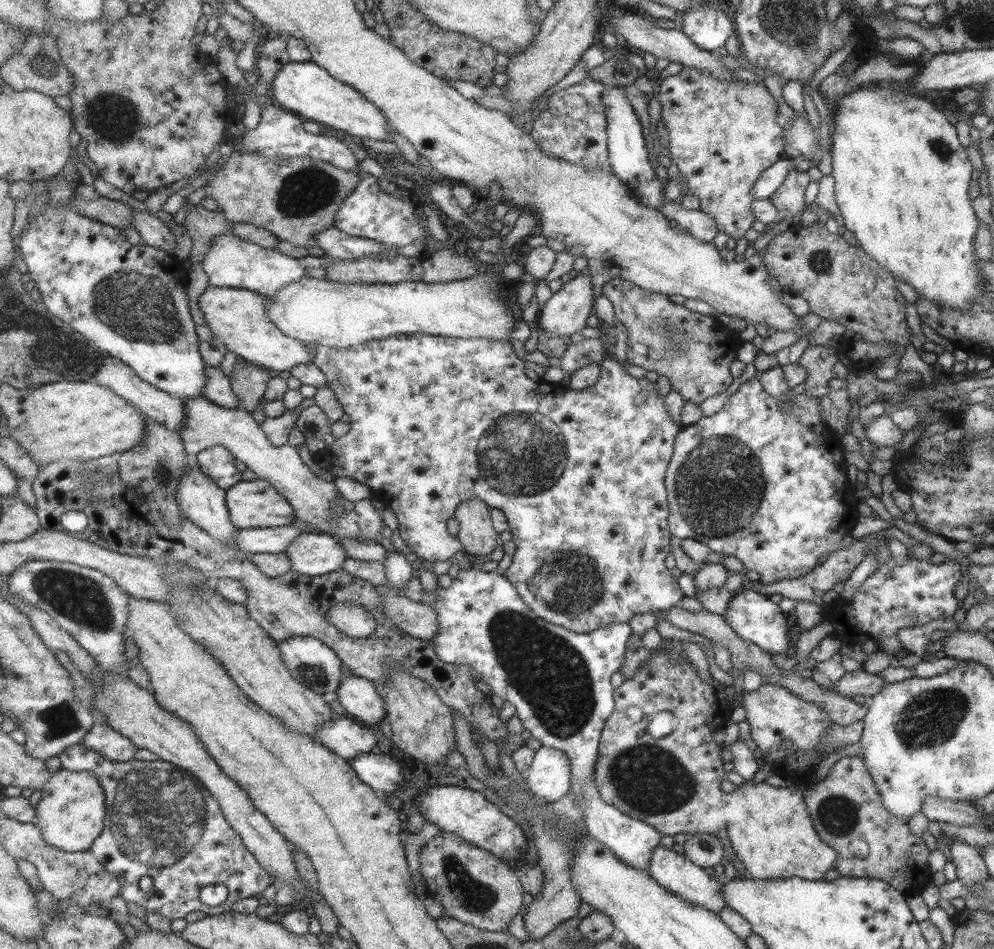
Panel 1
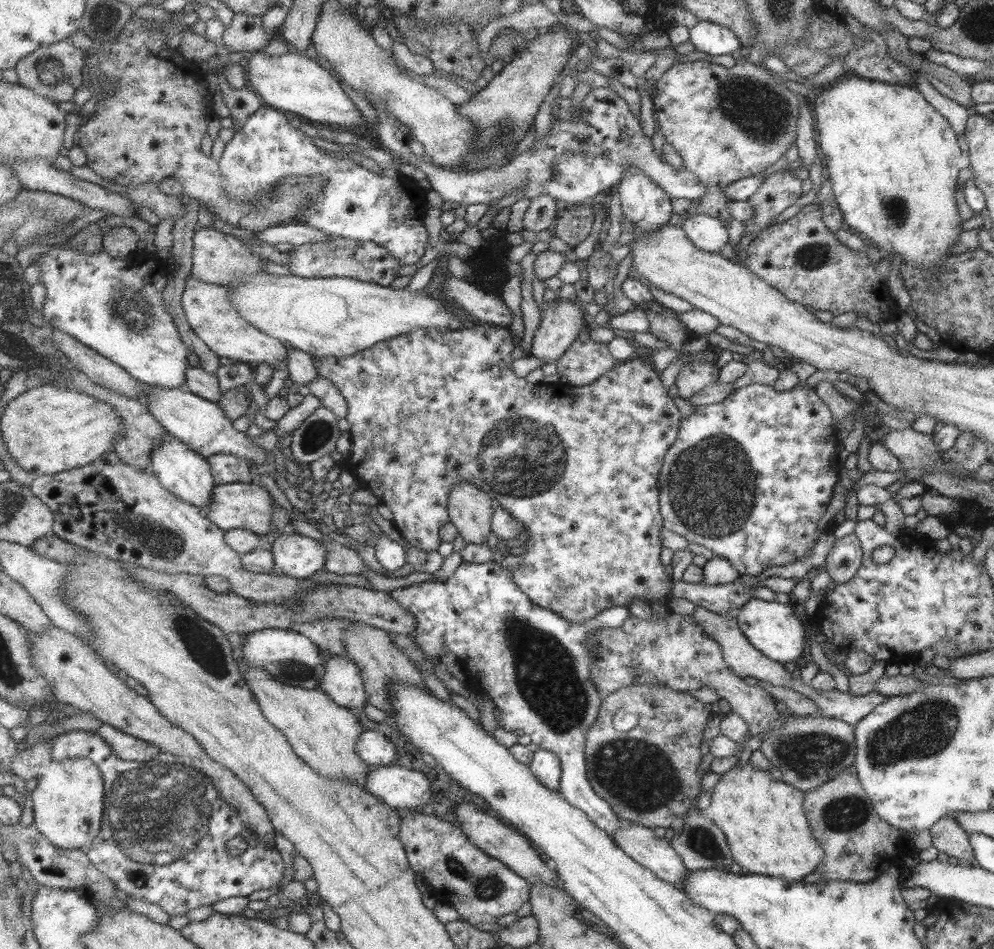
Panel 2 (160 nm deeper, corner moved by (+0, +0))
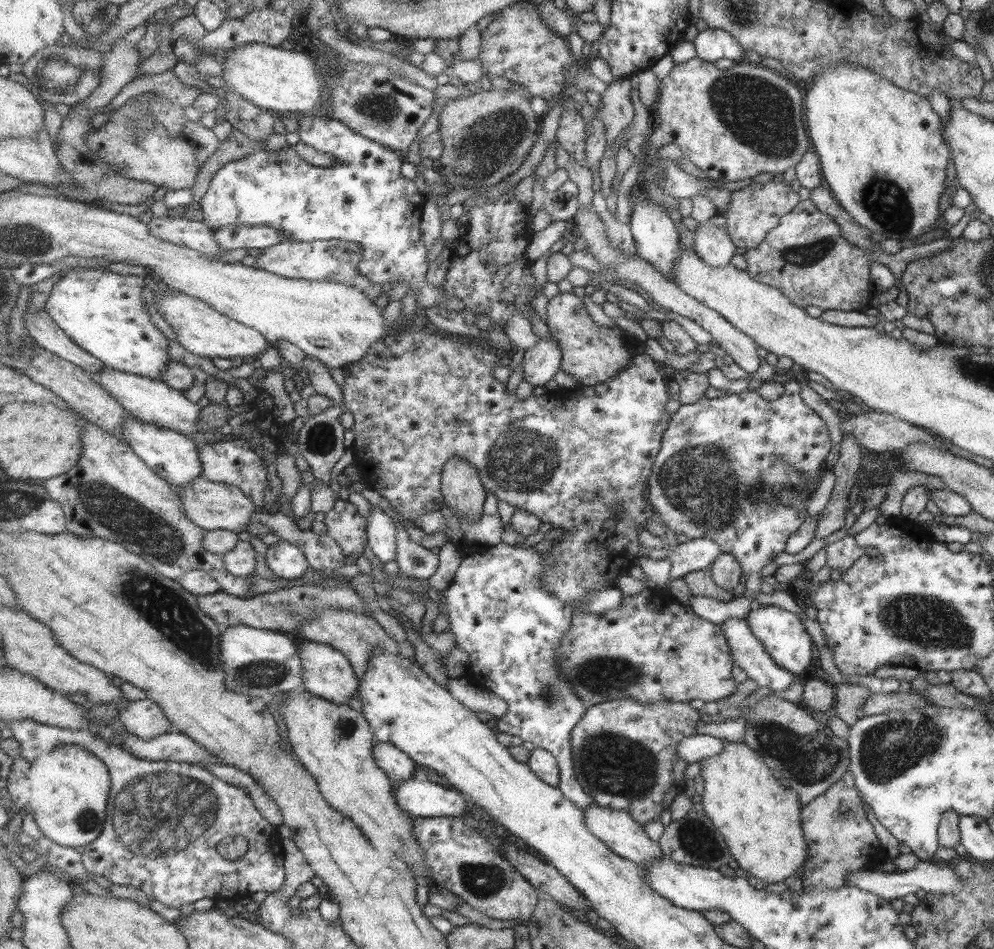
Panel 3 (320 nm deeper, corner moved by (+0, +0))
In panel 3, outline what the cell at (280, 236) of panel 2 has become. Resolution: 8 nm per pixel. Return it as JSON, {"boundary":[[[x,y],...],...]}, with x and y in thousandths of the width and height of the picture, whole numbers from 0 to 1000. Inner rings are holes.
{"boundary":[[[234,236],[216,244],[217,254],[223,263],[238,261],[271,261],[292,251],[273,238],[246,238]]]}

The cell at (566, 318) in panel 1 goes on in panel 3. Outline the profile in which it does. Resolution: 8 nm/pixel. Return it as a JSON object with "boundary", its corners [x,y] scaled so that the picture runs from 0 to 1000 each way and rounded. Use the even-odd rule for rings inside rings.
{"boundary":[[[544,356],[534,369],[527,372],[526,398],[538,407],[547,407],[563,389],[564,372],[559,358]]]}

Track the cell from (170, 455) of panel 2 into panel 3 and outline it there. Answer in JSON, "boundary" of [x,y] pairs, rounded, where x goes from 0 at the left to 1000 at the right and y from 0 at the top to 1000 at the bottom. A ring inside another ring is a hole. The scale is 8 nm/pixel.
{"boundary":[[[132,440],[132,443],[126,443],[126,447],[123,448],[121,462],[132,469],[142,485],[145,485],[160,502],[165,503],[176,514],[192,509],[204,497],[200,468],[177,453],[162,451]]]}

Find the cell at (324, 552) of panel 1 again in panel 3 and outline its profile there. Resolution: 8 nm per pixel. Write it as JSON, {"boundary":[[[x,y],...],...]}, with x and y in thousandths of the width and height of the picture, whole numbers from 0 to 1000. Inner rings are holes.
{"boundary":[[[284,568],[270,576],[267,593],[278,609],[287,611],[301,609],[313,597],[300,575]]]}

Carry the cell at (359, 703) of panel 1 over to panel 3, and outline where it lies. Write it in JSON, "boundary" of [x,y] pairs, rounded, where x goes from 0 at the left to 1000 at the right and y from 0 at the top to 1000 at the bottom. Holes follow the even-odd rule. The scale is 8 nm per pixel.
{"boundary":[[[306,672],[300,673],[301,688],[307,707],[306,725],[313,731],[335,739],[337,742],[349,742],[351,736],[360,733],[362,725],[361,713],[358,712],[352,695],[346,691],[342,685],[335,683],[329,679],[321,679],[320,677],[310,675]]]}

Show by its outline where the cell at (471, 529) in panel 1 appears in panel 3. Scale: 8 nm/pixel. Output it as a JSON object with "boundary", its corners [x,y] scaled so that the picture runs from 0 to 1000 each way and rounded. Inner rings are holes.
{"boundary":[[[456,482],[445,497],[445,518],[450,533],[462,544],[470,545],[473,549],[485,547],[486,531],[490,525],[490,518],[484,506],[483,495],[466,482]]]}

